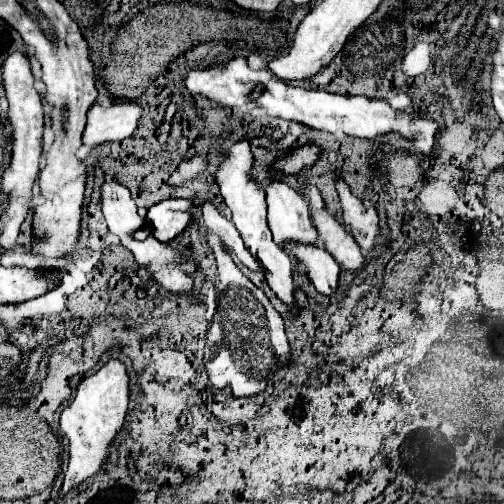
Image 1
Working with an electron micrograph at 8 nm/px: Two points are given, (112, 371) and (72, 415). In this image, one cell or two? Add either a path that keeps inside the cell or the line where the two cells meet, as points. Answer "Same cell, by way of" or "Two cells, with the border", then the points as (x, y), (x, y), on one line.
Same cell, by way of (95, 397)

